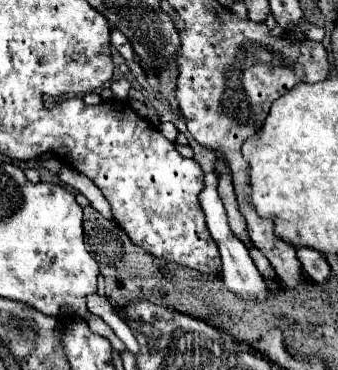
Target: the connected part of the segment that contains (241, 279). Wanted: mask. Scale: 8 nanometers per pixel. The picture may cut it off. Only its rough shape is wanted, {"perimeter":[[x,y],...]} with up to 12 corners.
{"perimeter":[[216,173],[204,175],[200,205],[220,249],[222,279],[244,299],[268,293],[244,243],[232,233]]}

